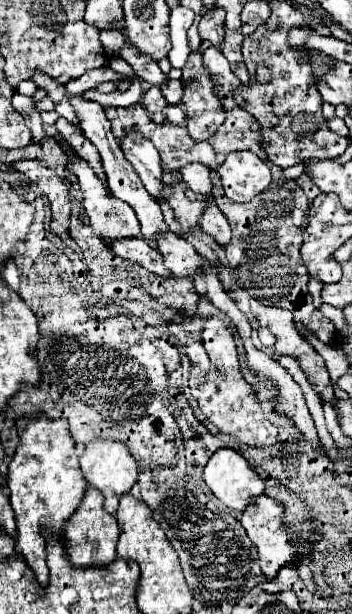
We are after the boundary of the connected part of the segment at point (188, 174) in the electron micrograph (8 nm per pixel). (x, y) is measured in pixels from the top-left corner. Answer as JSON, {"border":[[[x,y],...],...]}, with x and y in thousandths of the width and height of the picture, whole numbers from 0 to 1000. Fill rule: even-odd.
{"border":[[[563,265],[528,269],[528,272],[511,275],[511,285],[557,318],[580,321],[580,318],[597,314],[597,308],[602,308],[602,301],[597,301],[597,275],[585,275],[580,269],[563,269]]]}

